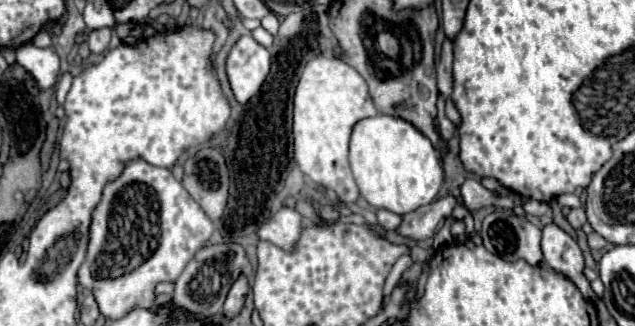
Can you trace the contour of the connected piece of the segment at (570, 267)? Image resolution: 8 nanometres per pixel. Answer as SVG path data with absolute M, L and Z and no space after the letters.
M550 223L542 229L542 253L544 253L544 261L564 273L566 277L570 277L574 281L574 285L580 289L580 293L584 295L586 301L596 303L596 293L592 291L588 279L584 277L584 257L582 251L578 247L578 243L564 233L558 225Z

